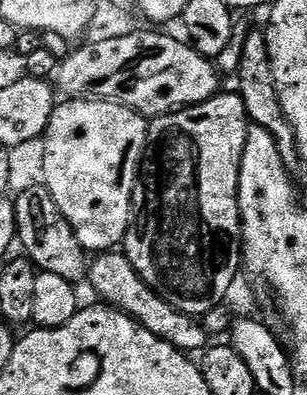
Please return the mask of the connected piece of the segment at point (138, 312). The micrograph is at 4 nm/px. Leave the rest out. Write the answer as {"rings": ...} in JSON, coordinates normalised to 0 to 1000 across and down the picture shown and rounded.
{"rings":[[[358,633],[316,646],[290,671],[283,694],[287,716],[349,772],[381,787],[407,790],[433,808],[453,813],[469,830],[489,835],[508,853],[554,866],[570,881],[612,896],[625,889],[661,889],[684,866],[684,853],[661,823],[629,803],[550,775],[531,752],[511,747],[495,729],[476,724],[459,699],[436,684],[404,641]]]}

